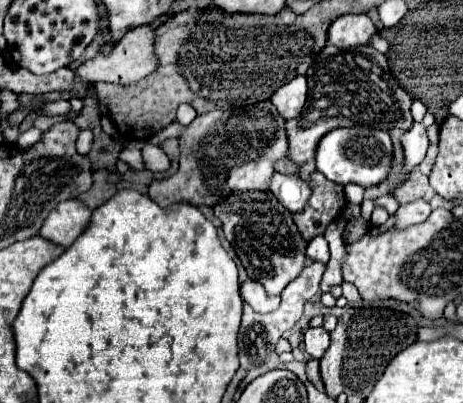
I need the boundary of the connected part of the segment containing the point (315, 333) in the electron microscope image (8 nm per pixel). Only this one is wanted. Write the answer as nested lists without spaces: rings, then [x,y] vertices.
[[[309,328],[305,332],[305,340],[303,342],[305,342],[305,352],[311,358],[321,360],[321,356],[329,348],[329,332],[325,328]]]

